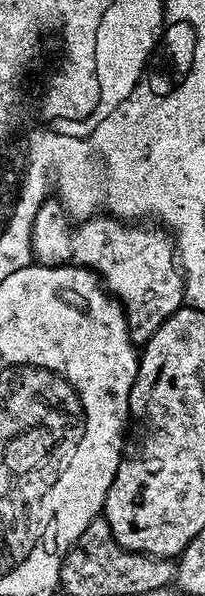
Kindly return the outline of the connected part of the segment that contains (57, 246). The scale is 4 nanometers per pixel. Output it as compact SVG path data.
M48 199L44 201L43 206L37 211L37 219L33 225L33 231L31 232L31 252L34 260L40 265L66 265L68 263L74 263L83 266L84 269L91 270L91 272L99 278L104 290L122 305L123 314L127 316L127 326L129 327L131 340L135 342L136 346L142 347L146 345L147 341L153 335L153 331L157 331L157 327L161 327L161 323L165 323L165 319L169 319L178 309L184 308L183 287L185 284L185 277L179 268L175 243L169 236L168 230L163 227L151 227L155 229L135 229L139 227L132 227L130 224L124 223L122 220L116 219L111 215L96 215L90 219L84 220L82 224L80 224L83 225L80 229L71 229L71 224L73 224L72 218L58 200Z

